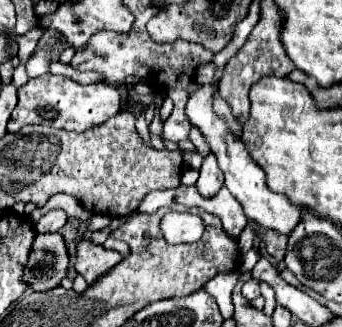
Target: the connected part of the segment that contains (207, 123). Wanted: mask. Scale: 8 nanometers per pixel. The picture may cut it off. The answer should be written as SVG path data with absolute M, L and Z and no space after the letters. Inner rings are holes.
M211 84L199 86L199 90L193 96L189 96L187 116L189 116L191 124L195 124L201 130L201 134L209 142L211 150L215 152L215 156L219 160L219 166L225 174L225 186L239 200L247 218L251 218L253 222L257 222L259 226L263 226L267 230L275 230L275 232L281 232L281 234L289 236L289 232L293 232L293 228L301 222L303 212L299 208L293 208L293 204L289 204L289 198L285 198L283 194L271 192L267 188L265 172L261 168L257 168L257 164L253 162L253 158L249 156L247 148L245 148L245 144L239 138L235 138L233 134L227 132L225 122L213 112L211 106L213 106L213 86Z

